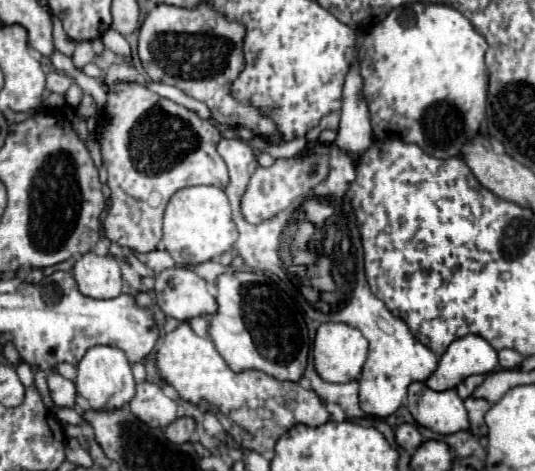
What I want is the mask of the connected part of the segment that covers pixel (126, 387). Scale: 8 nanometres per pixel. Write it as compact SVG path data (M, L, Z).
M93 346L85 352L81 362L77 364L77 380L75 380L79 396L83 396L91 408L95 410L113 410L113 406L123 406L135 394L135 380L131 372L131 364L123 350L115 346Z

